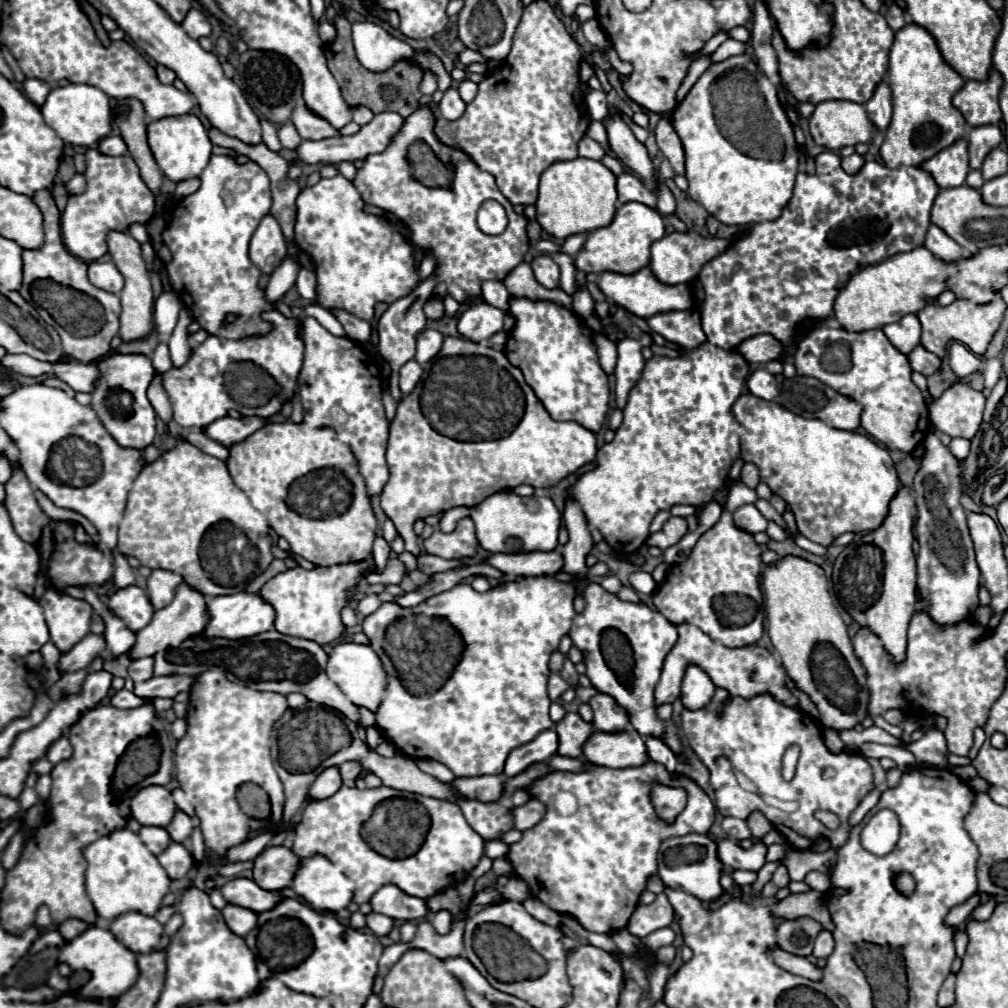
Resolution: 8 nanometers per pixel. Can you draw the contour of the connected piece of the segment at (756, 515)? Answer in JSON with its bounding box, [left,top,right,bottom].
[734,505,768,533]

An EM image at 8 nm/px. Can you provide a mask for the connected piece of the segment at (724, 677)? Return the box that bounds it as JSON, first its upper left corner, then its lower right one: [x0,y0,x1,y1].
[656,623,798,707]

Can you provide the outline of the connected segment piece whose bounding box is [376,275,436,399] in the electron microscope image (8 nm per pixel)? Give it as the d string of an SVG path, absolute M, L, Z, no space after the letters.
M430 275L428 279L424 279L410 295L406 295L406 297L402 297L402 299L398 299L396 303L392 303L386 311L384 311L384 315L380 317L380 321L378 321L378 351L380 351L380 355L384 357L384 361L388 361L388 365L392 365L392 375L390 375L390 389L392 389L392 393L396 395L396 399L400 399L400 389L398 389L398 371L400 371L400 367L406 363L406 361L410 361L410 359L414 359L414 353L416 353L416 337L418 337L418 333L420 331L424 331L424 327L426 327L426 315L424 315L424 311L422 311L422 307L424 307L424 303L428 301L428 297L432 295L432 291L434 291L434 285L436 285L436 275Z

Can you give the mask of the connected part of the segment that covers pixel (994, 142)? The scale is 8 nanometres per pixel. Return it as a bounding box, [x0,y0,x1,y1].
[968,125,1002,169]

